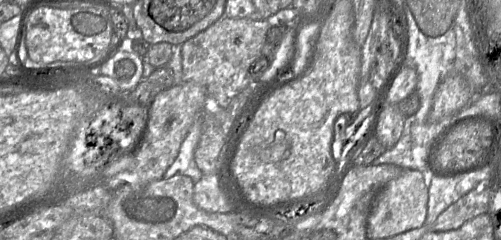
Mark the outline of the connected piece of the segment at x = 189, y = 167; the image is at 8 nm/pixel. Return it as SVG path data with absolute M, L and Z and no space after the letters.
M202 115L193 123L185 139L183 140L179 153L174 162L167 168L163 179L169 179L174 175L185 175L190 177L194 183L203 176L194 160L194 152L198 146L202 134Z

